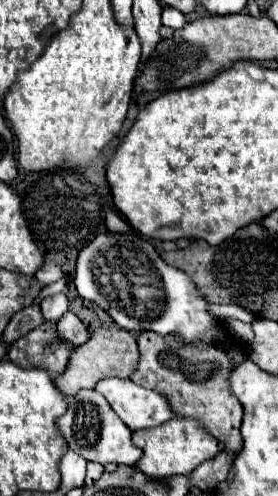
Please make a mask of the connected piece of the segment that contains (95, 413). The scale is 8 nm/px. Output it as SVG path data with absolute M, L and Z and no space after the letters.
M80 390L74 398L70 398L68 410L64 416L60 416L56 420L56 426L58 426L60 434L64 436L66 444L76 454L80 454L82 458L86 458L90 462L100 462L100 464L114 462L114 464L134 466L138 462L138 458L142 456L142 450L138 450L130 440L132 432L116 416L116 412L110 408L106 398L102 394L98 394L96 390Z

